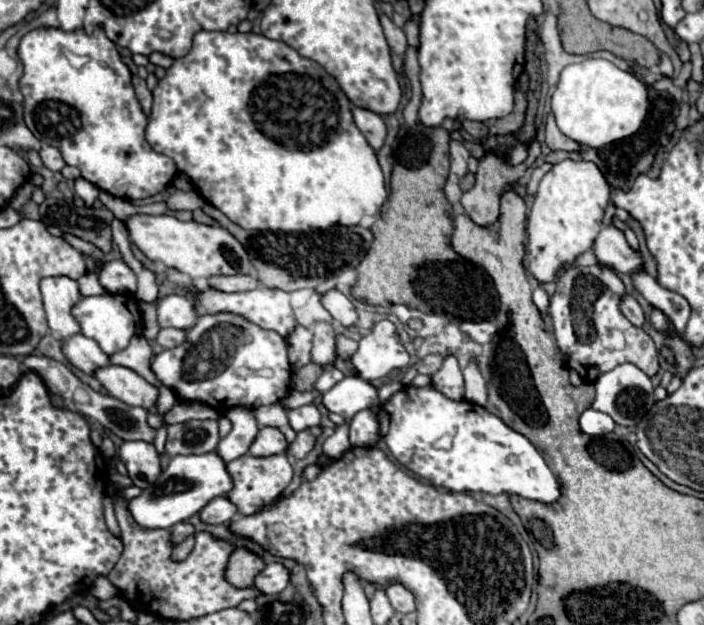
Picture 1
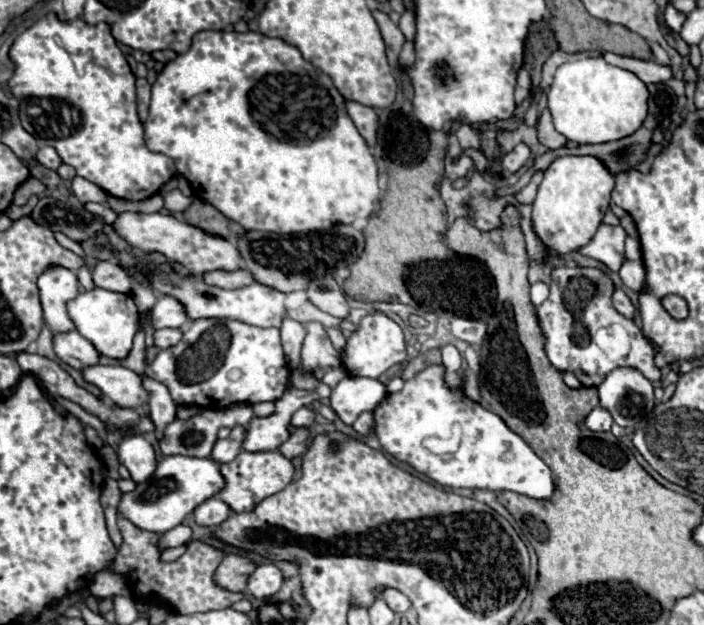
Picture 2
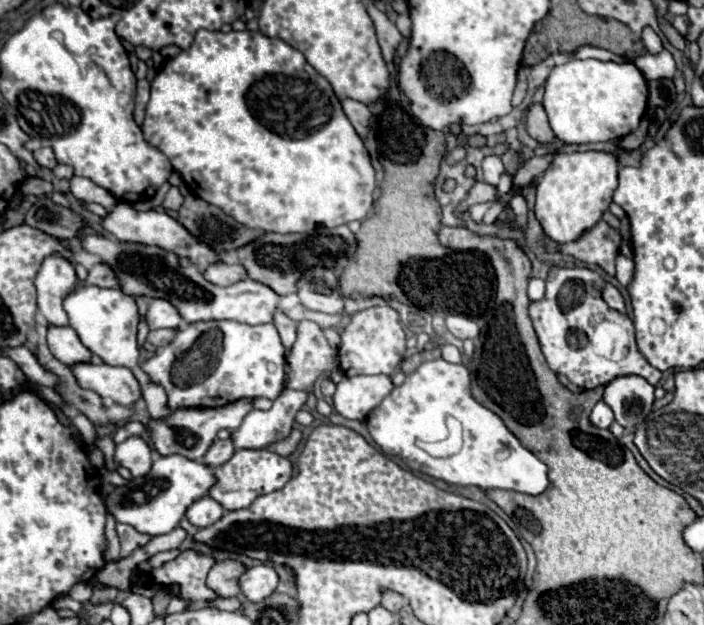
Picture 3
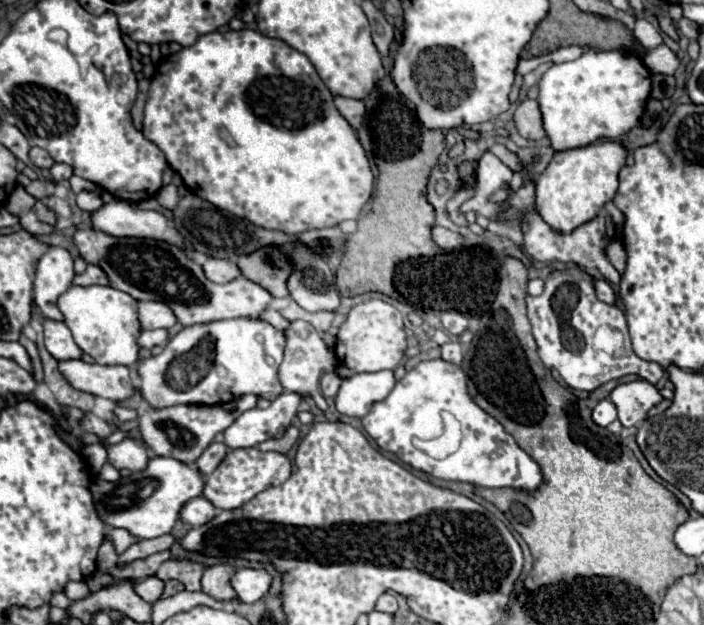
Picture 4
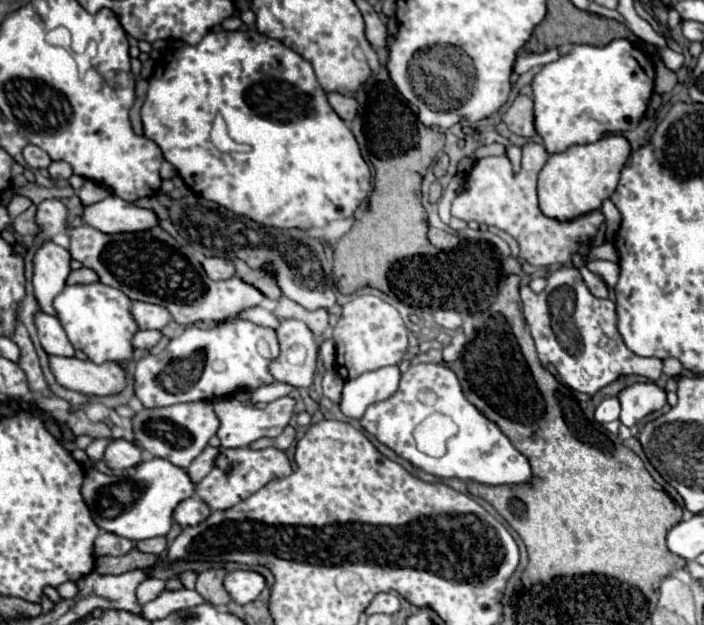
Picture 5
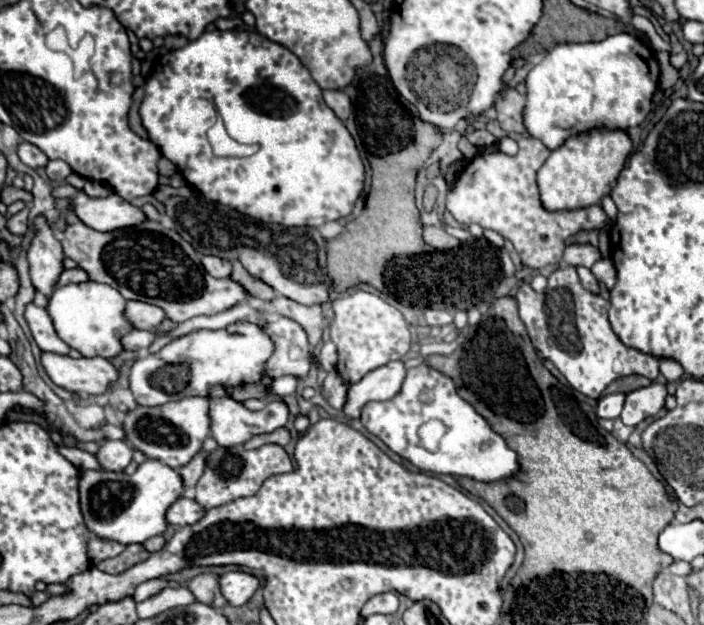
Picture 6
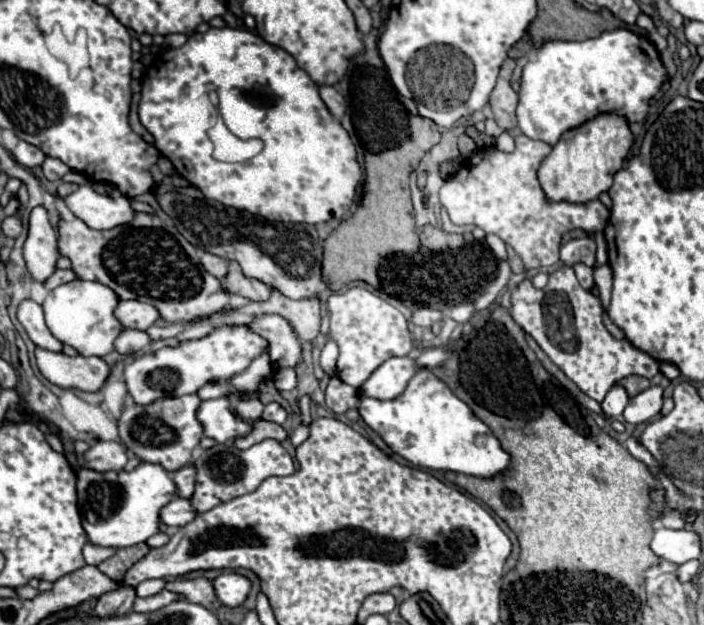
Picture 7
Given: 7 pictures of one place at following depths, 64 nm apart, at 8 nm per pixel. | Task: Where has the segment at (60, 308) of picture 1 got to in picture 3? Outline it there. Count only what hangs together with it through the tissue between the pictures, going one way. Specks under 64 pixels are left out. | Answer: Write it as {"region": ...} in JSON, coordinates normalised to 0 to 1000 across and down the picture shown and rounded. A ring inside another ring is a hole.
{"region":[[[88,406],[68,410],[54,438],[51,438],[51,464],[54,464],[54,493],[63,509],[77,522],[94,522],[97,506],[88,493],[88,477],[105,464],[111,454],[105,426]]]}

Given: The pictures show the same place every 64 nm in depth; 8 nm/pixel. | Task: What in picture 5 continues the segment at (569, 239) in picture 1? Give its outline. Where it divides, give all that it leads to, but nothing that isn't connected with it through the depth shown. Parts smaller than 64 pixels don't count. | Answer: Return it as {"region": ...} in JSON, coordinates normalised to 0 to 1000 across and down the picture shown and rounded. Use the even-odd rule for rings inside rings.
{"region":[[[881,214],[855,218],[841,230],[810,234],[801,243],[781,246],[778,259],[764,278],[764,323],[767,336],[793,352],[813,352],[844,333],[852,333],[855,320],[866,317],[878,298],[881,272],[895,250],[895,230]]]}

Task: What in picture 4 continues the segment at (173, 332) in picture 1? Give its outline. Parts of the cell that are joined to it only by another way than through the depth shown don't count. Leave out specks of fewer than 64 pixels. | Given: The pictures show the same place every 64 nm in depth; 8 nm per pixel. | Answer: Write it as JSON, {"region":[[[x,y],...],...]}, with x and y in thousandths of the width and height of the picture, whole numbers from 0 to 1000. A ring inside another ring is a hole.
{"region":[[[202,528],[196,538],[196,554],[202,557],[219,557],[219,554],[233,554],[239,547],[239,531],[236,528]]]}

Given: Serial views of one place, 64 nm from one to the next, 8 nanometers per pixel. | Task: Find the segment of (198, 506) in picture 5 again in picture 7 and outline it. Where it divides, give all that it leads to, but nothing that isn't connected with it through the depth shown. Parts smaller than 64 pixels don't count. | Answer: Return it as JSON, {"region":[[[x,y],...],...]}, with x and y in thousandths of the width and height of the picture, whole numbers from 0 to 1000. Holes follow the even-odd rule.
{"region":[[[244,797],[230,816],[227,816],[227,835],[233,842],[264,842],[278,829],[278,816],[273,813],[270,800],[261,797]]]}

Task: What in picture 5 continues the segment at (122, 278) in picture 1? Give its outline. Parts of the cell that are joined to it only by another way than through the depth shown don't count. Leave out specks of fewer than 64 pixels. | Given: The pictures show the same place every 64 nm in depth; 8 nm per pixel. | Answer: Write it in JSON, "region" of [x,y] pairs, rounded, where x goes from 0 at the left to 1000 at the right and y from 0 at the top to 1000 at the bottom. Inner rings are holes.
{"region":[[[128,429],[102,432],[94,445],[94,454],[131,454],[131,451],[139,451],[139,438]]]}

